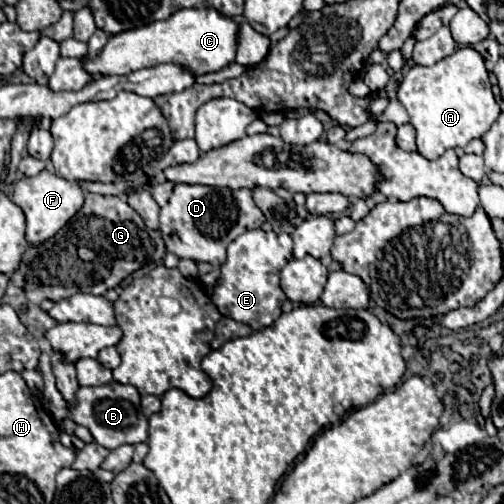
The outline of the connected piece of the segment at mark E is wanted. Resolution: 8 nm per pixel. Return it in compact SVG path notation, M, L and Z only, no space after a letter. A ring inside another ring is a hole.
M253 229L239 235L227 247L227 261L221 265L221 283L213 289L213 303L219 313L235 321L247 323L255 331L265 329L281 315L281 305L287 299L279 285L283 265L293 257L293 241L287 233Z

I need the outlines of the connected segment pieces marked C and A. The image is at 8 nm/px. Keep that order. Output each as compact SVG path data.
M179 9L165 21L155 21L137 29L127 29L111 35L101 53L93 59L83 57L83 69L91 75L129 75L137 69L155 67L161 63L179 63L195 75L205 75L223 69L235 61L237 23L215 13L215 9Z
M461 47L431 67L409 67L403 73L397 99L407 109L411 125L417 131L417 151L427 159L441 157L447 149L465 147L471 139L489 131L501 113L491 93L483 57L473 47Z

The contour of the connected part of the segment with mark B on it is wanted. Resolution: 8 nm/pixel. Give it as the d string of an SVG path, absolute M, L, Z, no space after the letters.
M111 381L97 387L79 387L75 393L77 405L67 407L69 417L91 431L95 441L107 449L117 449L119 445L135 445L147 441L147 419L139 407L139 391L133 385L121 385Z

